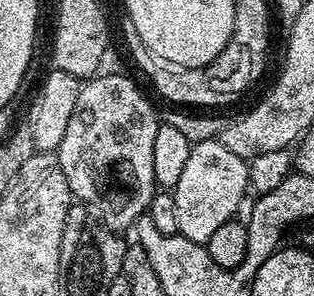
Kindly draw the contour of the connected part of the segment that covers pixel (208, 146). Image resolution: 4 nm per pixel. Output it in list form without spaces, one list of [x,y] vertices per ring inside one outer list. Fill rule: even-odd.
[[[218,138],[212,140],[197,139],[190,150],[190,158],[186,158],[186,167],[178,177],[175,188],[171,189],[174,206],[178,213],[178,233],[190,238],[190,242],[207,245],[210,234],[222,226],[222,222],[233,219],[244,200],[244,191],[249,191],[248,160],[243,156],[234,154],[234,150],[226,150],[226,146]]]

